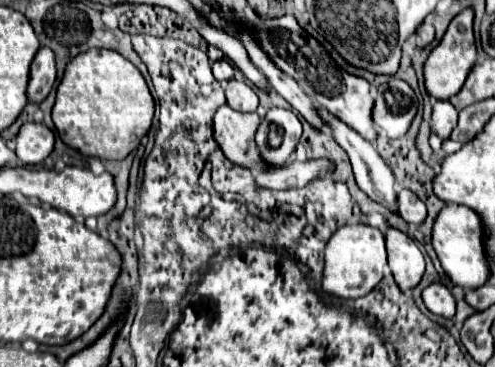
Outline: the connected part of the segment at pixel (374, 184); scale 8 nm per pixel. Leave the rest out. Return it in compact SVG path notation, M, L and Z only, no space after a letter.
M319 107L319 109L317 109L317 115L319 115L321 121L325 123L325 127L327 127L329 133L333 135L333 139L339 143L339 147L345 149L345 153L349 155L351 165L353 165L353 173L355 173L355 181L357 181L359 189L365 191L375 203L379 203L379 205L383 205L385 209L397 213L397 205L395 205L395 201L397 201L395 189L397 189L397 187L395 187L393 173L391 173L391 169L387 167L387 163L379 157L379 153L375 151L375 147L373 147L371 143L367 143L357 131L351 131L351 127L343 125L341 119L335 119L327 109L321 109L321 107Z

